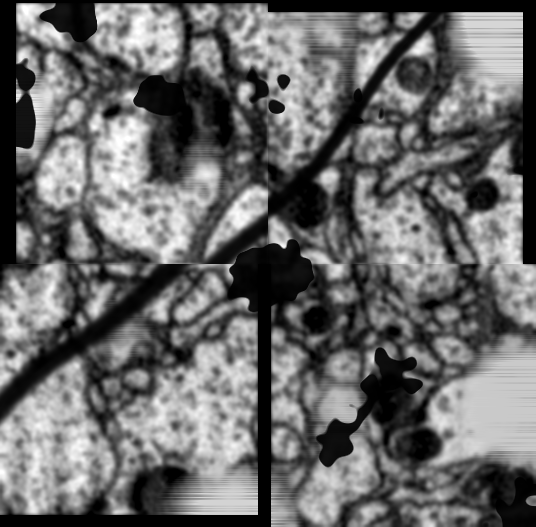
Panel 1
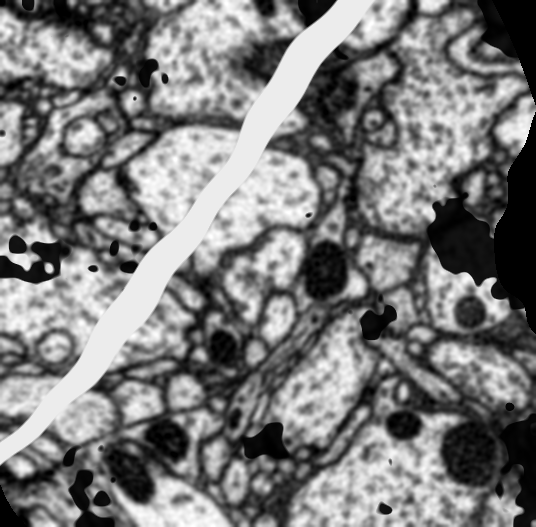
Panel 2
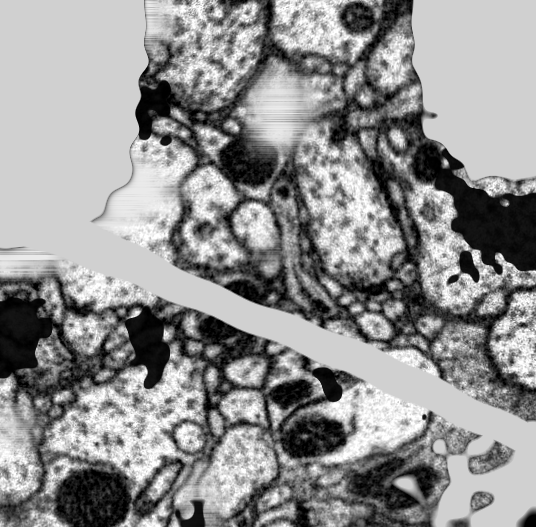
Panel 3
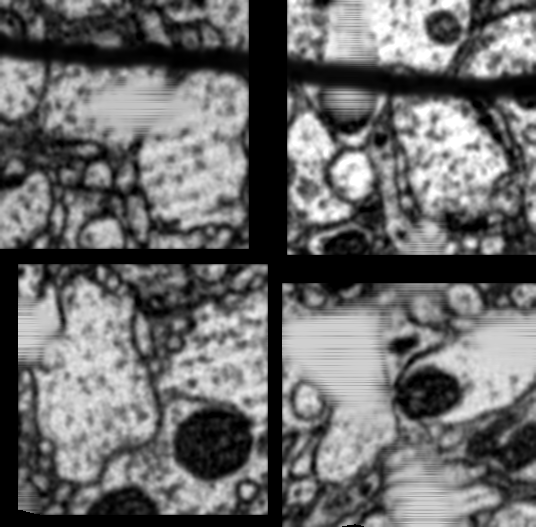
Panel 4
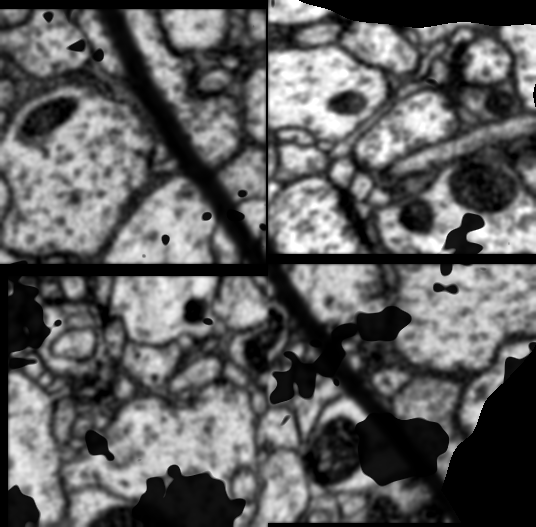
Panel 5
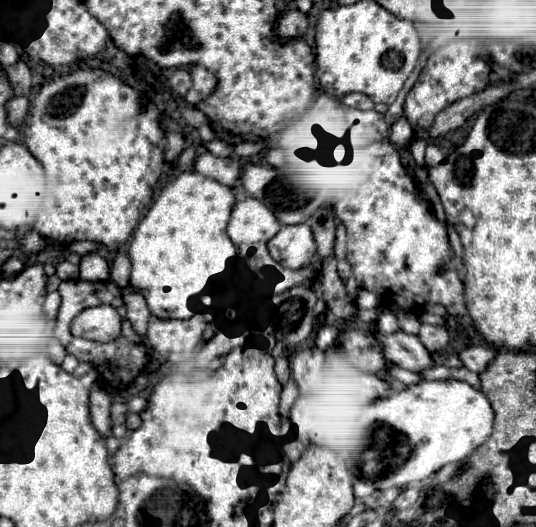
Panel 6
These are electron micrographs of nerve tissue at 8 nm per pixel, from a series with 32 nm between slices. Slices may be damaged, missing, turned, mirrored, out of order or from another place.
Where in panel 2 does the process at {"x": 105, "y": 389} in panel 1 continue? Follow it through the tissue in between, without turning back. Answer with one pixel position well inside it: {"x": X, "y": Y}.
{"x": 3, "y": 192}

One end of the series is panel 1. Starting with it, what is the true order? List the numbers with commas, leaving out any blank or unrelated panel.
1, 2, 3, 4, 6, 5

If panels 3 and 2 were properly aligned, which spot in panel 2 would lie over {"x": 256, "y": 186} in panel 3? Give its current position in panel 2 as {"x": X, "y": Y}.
{"x": 307, "y": 292}

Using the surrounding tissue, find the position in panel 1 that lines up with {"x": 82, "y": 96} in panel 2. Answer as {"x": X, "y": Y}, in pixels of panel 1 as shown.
{"x": 86, "y": 307}

